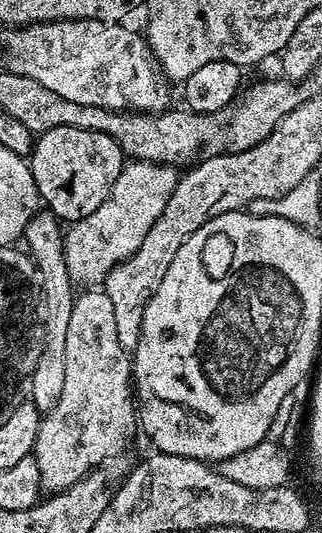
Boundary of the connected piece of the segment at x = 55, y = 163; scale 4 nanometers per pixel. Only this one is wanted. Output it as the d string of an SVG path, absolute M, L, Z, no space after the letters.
M53 126L53 130L35 136L29 163L45 208L60 222L74 222L93 214L105 202L113 182L117 182L117 174L121 174L125 157L121 146L109 134L77 130L77 126Z

